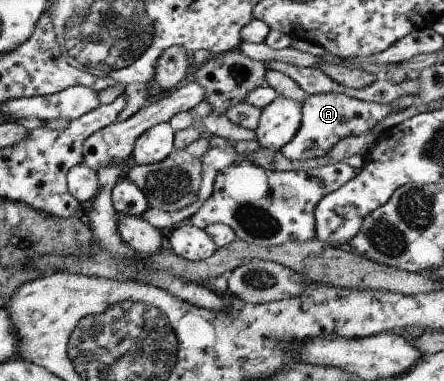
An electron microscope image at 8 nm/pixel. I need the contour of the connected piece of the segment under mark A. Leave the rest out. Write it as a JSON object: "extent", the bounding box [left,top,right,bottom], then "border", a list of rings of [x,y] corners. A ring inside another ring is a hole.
{"extent":[280,93,415,161],"border":[[[323,93],[307,95],[301,107],[301,127],[295,137],[280,150],[291,161],[307,161],[327,156],[331,148],[344,137],[368,134],[371,129],[391,113],[402,111],[411,107],[415,95],[407,95],[401,99],[395,99],[391,105],[368,102],[365,100],[349,97],[345,94]]]}

